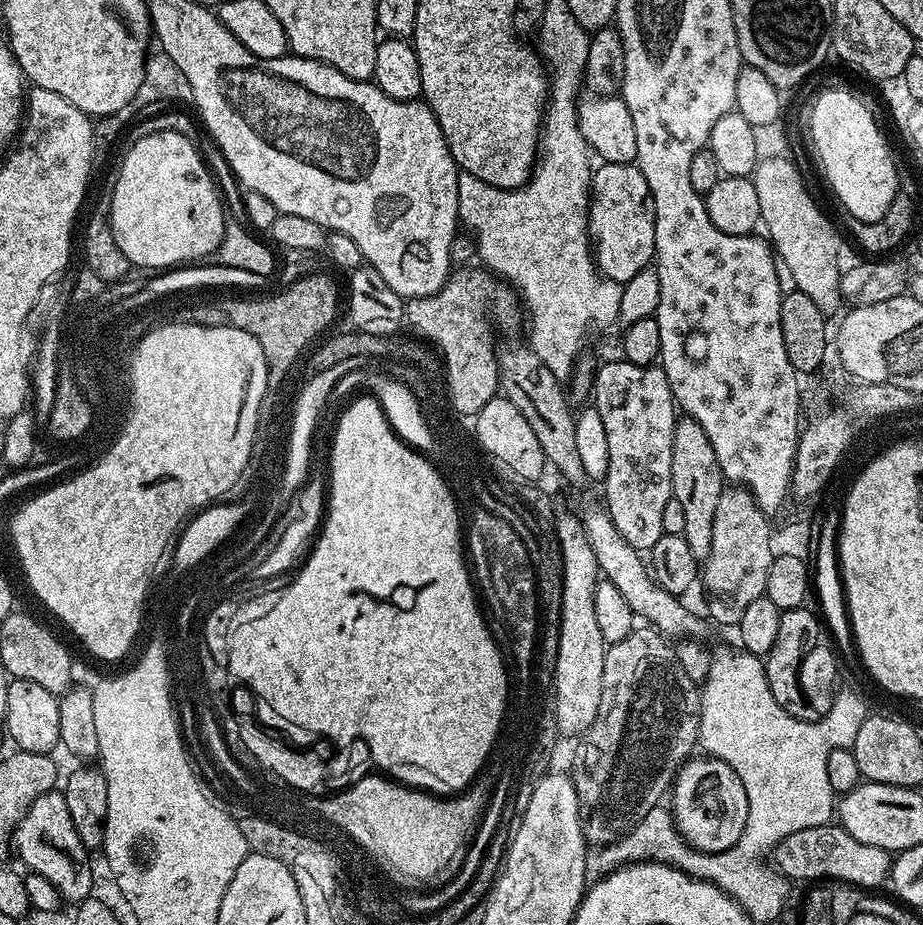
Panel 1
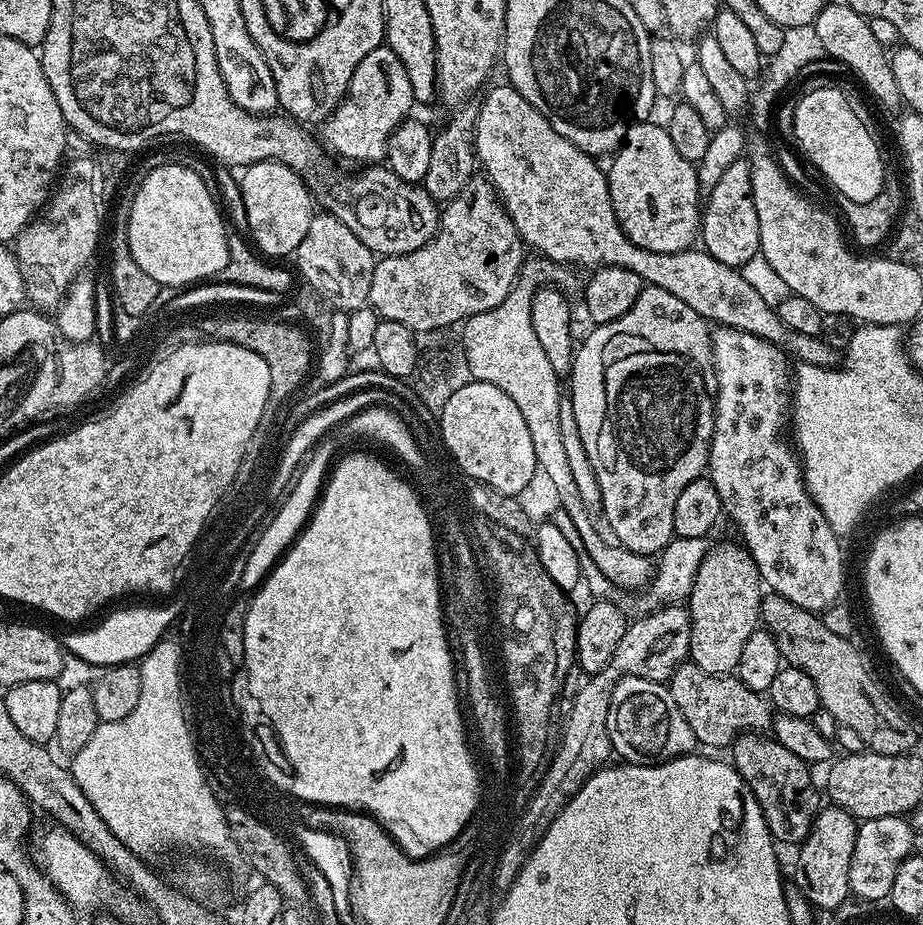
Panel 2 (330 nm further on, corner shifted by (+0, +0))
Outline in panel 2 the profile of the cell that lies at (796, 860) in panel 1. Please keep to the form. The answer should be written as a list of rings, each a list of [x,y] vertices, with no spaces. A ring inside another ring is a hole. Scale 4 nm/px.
[[[636,676],[621,678],[613,690],[608,732],[613,753],[625,763],[649,764],[687,756],[698,741],[690,722],[678,710],[671,689],[661,682]]]

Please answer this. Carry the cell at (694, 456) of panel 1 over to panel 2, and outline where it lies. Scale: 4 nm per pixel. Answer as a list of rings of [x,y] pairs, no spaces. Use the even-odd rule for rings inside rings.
[[[738,542],[713,543],[709,547],[686,601],[692,619],[688,651],[691,663],[711,676],[735,673],[738,658],[742,658],[742,650],[746,646],[746,638],[750,638],[750,634],[757,631],[760,624],[760,588],[760,571],[746,547]]]

